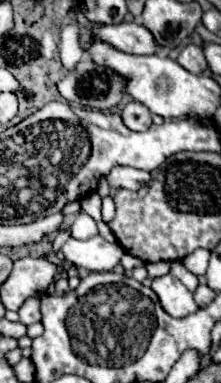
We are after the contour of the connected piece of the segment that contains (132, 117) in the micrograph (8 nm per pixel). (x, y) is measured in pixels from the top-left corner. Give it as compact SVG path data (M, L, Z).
M130 102L122 110L122 120L130 130L146 130L152 124L152 114L144 104Z

